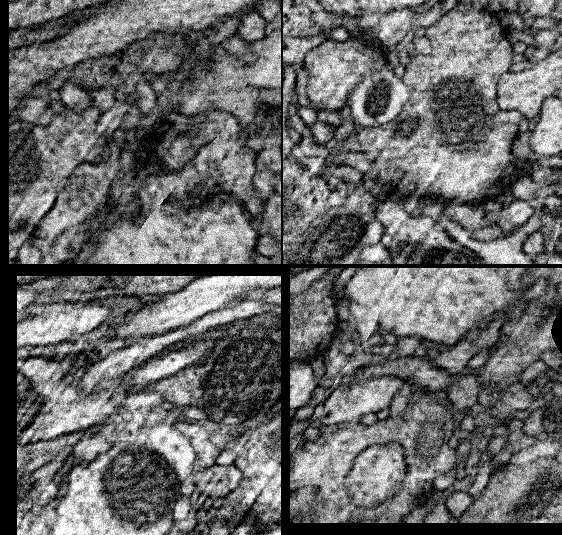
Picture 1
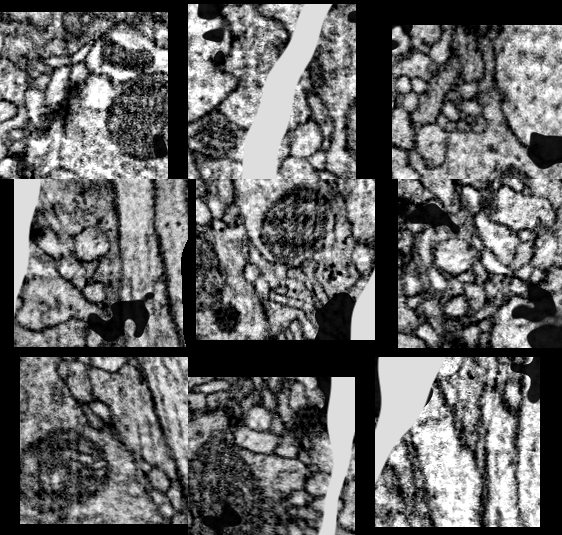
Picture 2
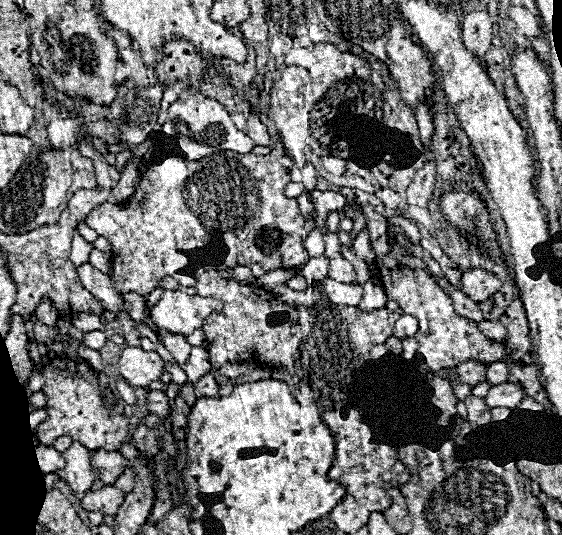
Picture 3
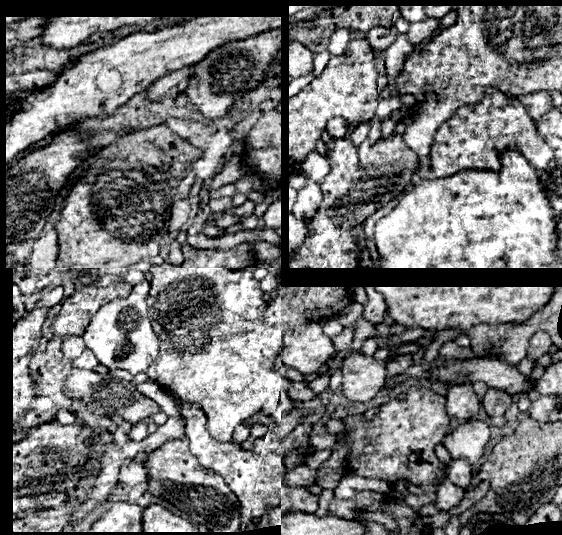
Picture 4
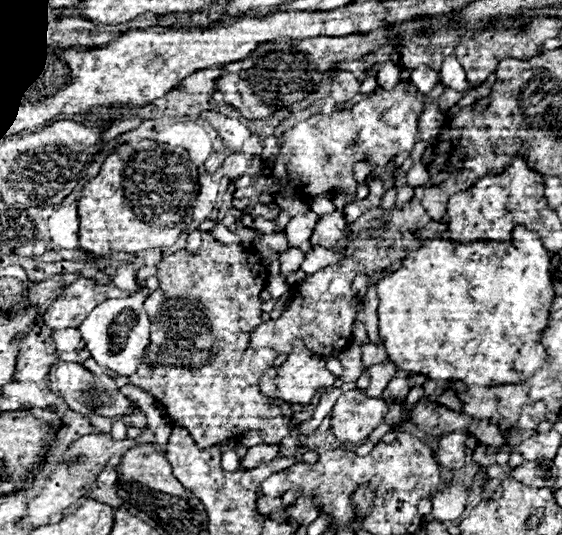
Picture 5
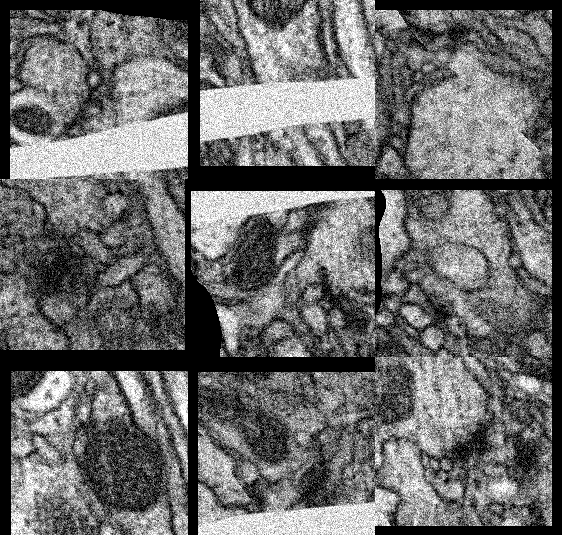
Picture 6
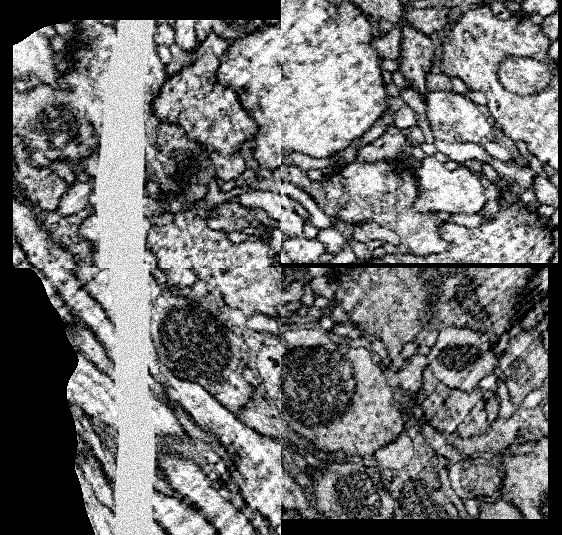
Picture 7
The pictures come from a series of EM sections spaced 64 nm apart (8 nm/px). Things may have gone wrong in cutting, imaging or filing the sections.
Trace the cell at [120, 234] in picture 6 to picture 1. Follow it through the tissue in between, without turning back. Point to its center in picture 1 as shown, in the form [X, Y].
[103, 101]

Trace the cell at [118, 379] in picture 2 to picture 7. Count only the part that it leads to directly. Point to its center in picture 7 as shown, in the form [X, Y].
[41, 186]

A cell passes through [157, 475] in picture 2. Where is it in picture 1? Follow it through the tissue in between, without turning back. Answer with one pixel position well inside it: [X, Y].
[253, 26]

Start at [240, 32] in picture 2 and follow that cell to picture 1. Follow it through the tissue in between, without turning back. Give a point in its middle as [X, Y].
[221, 158]

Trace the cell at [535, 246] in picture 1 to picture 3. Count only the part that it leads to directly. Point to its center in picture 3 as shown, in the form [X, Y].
[46, 313]

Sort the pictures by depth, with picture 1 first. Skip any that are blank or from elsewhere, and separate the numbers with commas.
1, 6, 7, 5, 4, 3, 2

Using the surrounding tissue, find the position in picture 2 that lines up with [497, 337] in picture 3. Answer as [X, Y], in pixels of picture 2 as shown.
[95, 301]

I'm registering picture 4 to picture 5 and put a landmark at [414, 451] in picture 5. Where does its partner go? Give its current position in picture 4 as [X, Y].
[426, 402]

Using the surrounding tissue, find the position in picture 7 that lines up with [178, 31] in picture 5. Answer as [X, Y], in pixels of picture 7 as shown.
[220, 456]

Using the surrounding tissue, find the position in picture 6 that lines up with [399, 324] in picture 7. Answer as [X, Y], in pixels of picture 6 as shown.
[442, 364]

